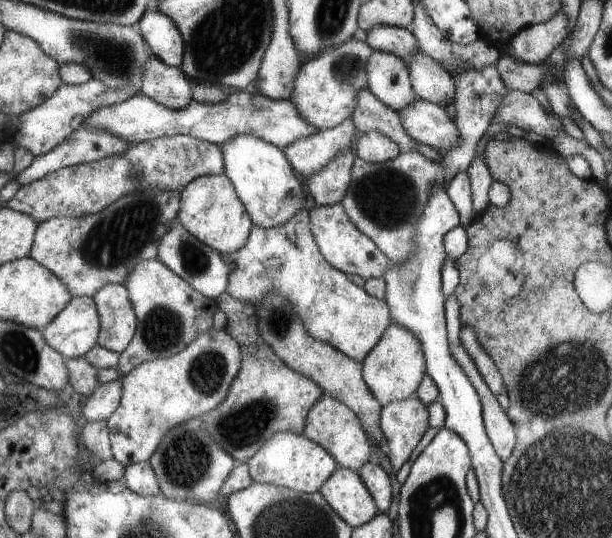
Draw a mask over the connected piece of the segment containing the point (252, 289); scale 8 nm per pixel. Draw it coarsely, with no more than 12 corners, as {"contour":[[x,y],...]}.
{"contour":[[308,214],[253,225],[225,293],[284,296],[312,339],[362,363],[389,304],[321,254]]}

